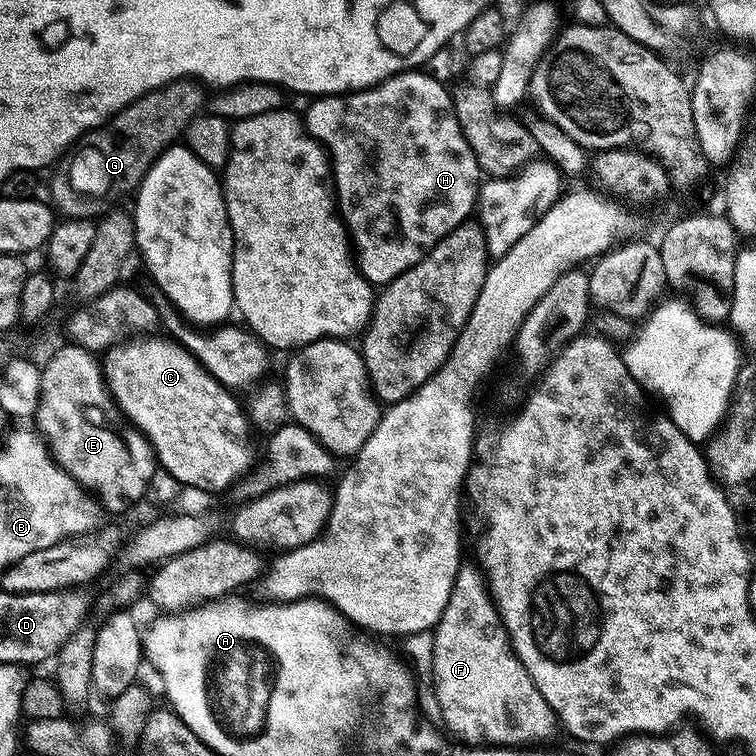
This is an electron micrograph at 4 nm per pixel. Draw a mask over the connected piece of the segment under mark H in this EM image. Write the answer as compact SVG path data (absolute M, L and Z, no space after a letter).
M405 70L392 76L389 80L383 80L382 83L376 84L372 88L364 88L361 92L349 92L339 96L321 96L313 99L308 111L303 113L302 119L308 133L324 145L328 158L332 161L332 182L336 193L336 207L354 245L354 259L360 273L373 286L389 284L391 280L398 278L398 274L410 270L410 266L417 264L439 240L446 238L446 234L450 234L458 225L465 223L471 217L468 215L471 212L473 215L474 209L477 207L482 171L475 160L474 152L463 136L458 118L455 116L453 93L446 89L448 88L443 83L428 76L423 70Z

